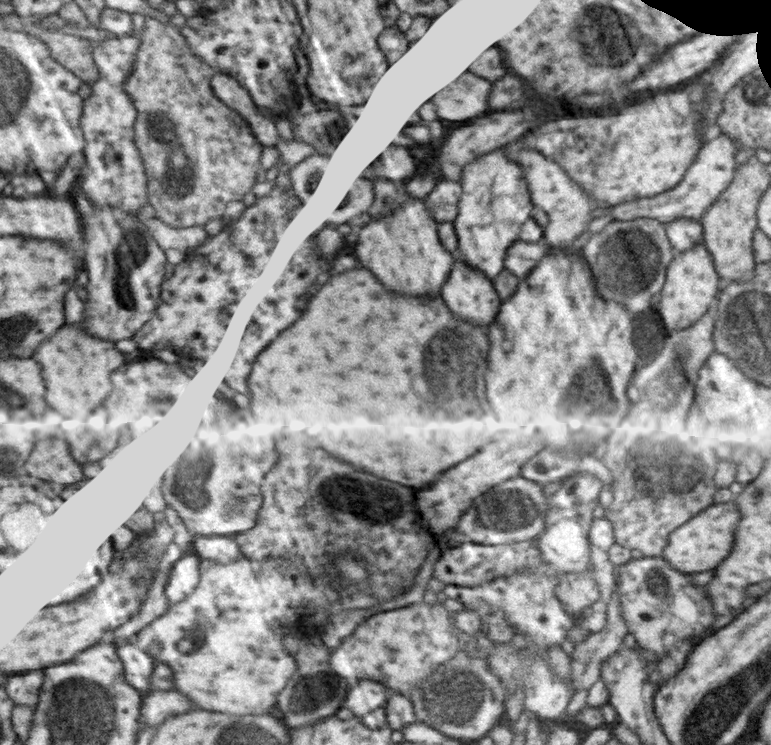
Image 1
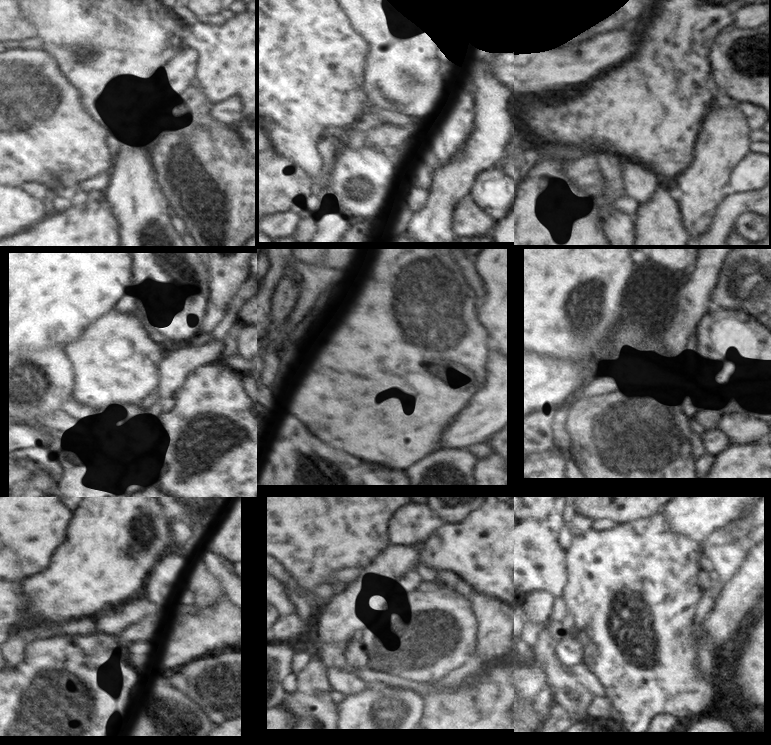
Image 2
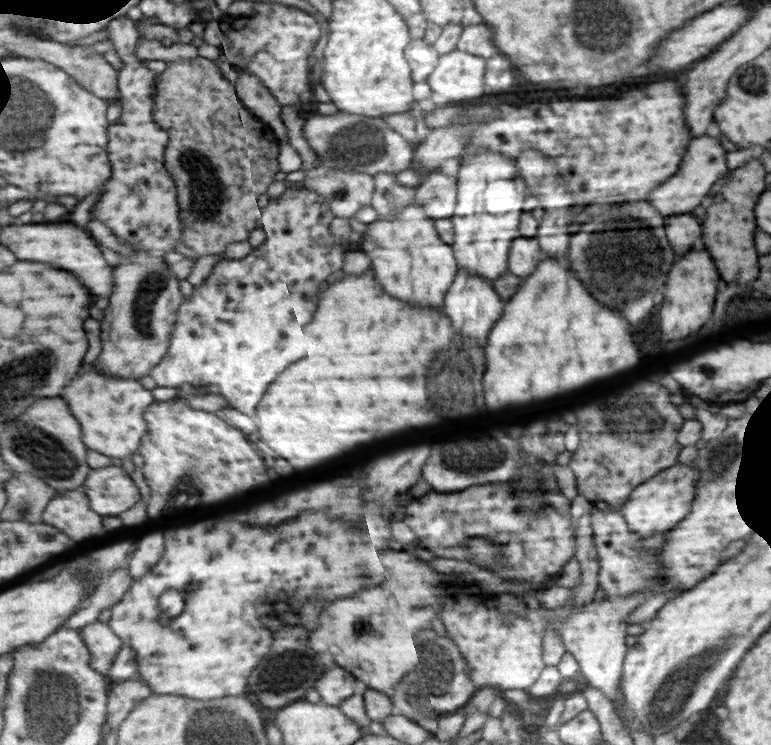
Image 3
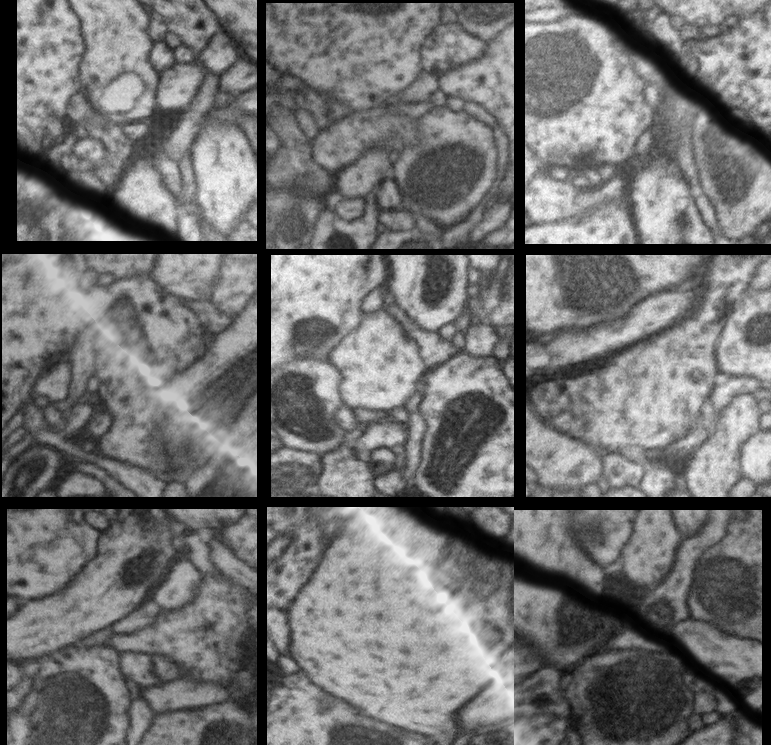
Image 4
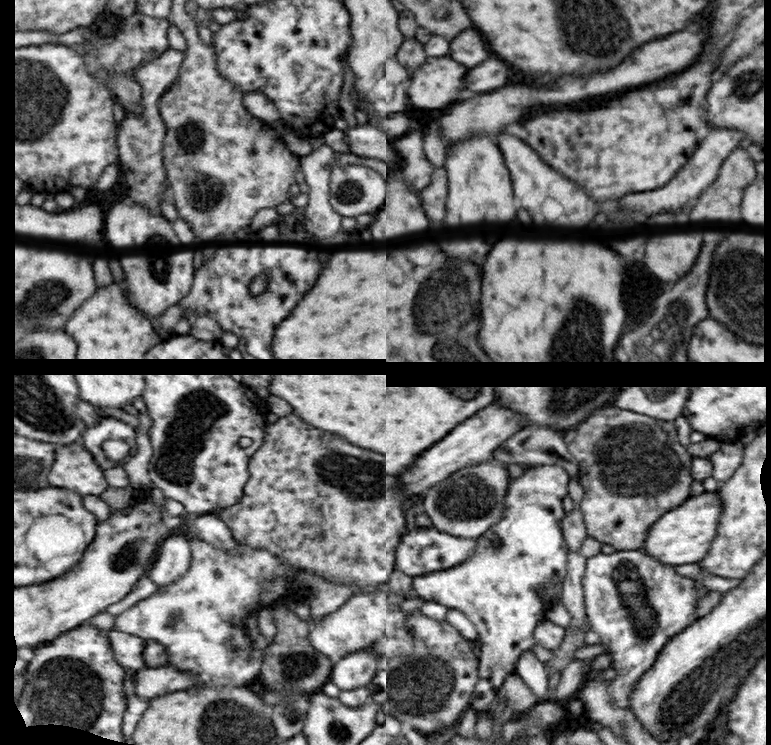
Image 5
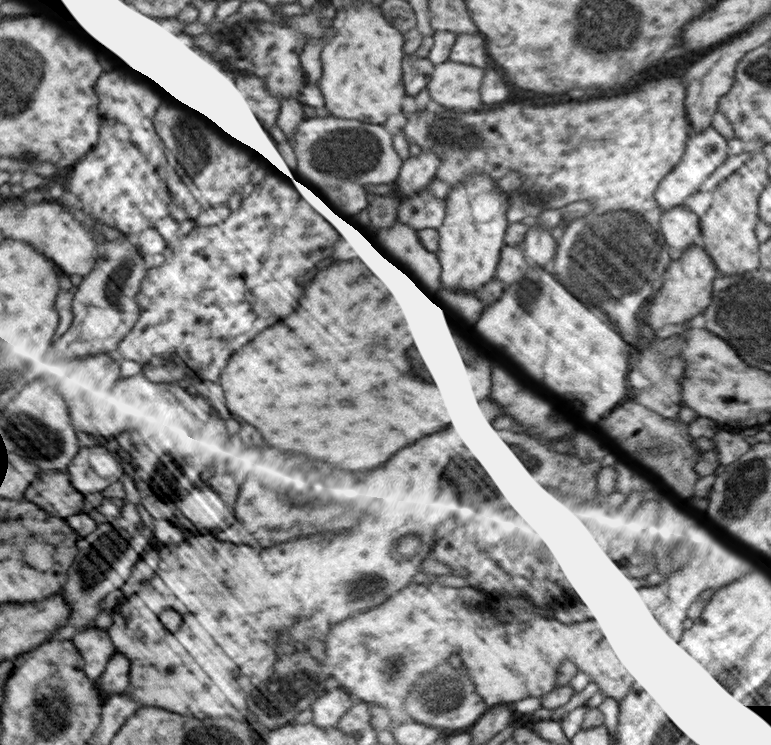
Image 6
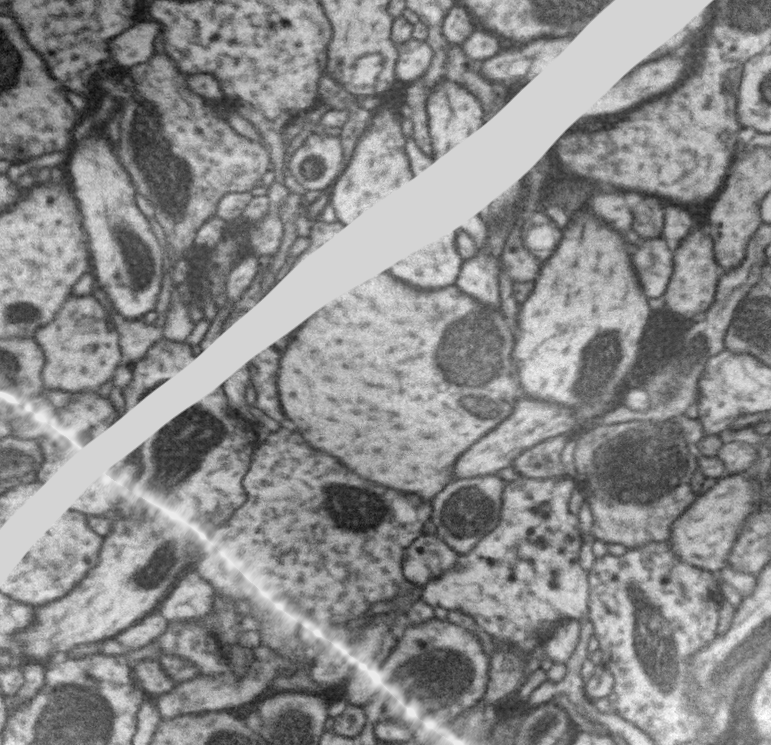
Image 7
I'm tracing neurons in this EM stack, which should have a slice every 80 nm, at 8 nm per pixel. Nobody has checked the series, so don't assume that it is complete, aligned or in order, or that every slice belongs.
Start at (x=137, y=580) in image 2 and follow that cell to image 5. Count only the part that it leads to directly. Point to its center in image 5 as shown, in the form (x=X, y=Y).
(x=124, y=550)

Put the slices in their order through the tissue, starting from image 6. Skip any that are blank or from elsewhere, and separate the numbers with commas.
6, 3, 1, 5, 4, 7, 2

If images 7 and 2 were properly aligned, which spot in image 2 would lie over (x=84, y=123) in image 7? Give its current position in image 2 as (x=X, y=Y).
(x=123, y=152)

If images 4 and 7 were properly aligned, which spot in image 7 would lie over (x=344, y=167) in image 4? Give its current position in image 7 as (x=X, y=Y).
(x=348, y=682)

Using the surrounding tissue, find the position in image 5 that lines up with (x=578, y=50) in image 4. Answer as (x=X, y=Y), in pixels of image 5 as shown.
(x=48, y=79)

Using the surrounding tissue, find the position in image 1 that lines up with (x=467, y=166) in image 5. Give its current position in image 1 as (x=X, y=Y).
(x=482, y=170)

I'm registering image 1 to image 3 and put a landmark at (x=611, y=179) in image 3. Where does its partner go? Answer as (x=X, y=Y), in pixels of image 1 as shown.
(x=615, y=190)

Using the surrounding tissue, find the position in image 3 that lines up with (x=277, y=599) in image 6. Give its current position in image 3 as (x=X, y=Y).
(x=278, y=574)

